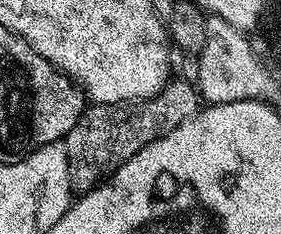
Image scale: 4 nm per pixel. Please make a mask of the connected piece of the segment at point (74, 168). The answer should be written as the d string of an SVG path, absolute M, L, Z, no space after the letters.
M169 79L165 88L148 100L122 104L93 103L85 107L78 122L74 122L62 141L66 146L68 173L73 189L80 194L89 192L159 136L174 131L196 115L202 100L197 85L188 80Z

